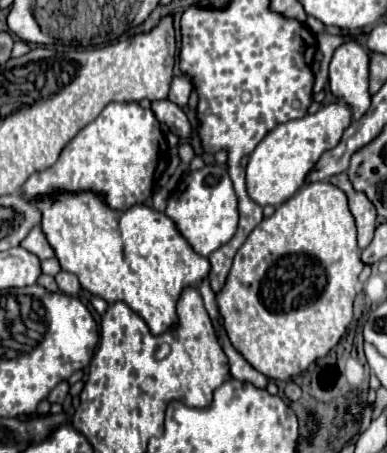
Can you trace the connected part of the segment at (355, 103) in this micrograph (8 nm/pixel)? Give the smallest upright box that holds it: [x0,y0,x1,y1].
[328,40,370,120]

